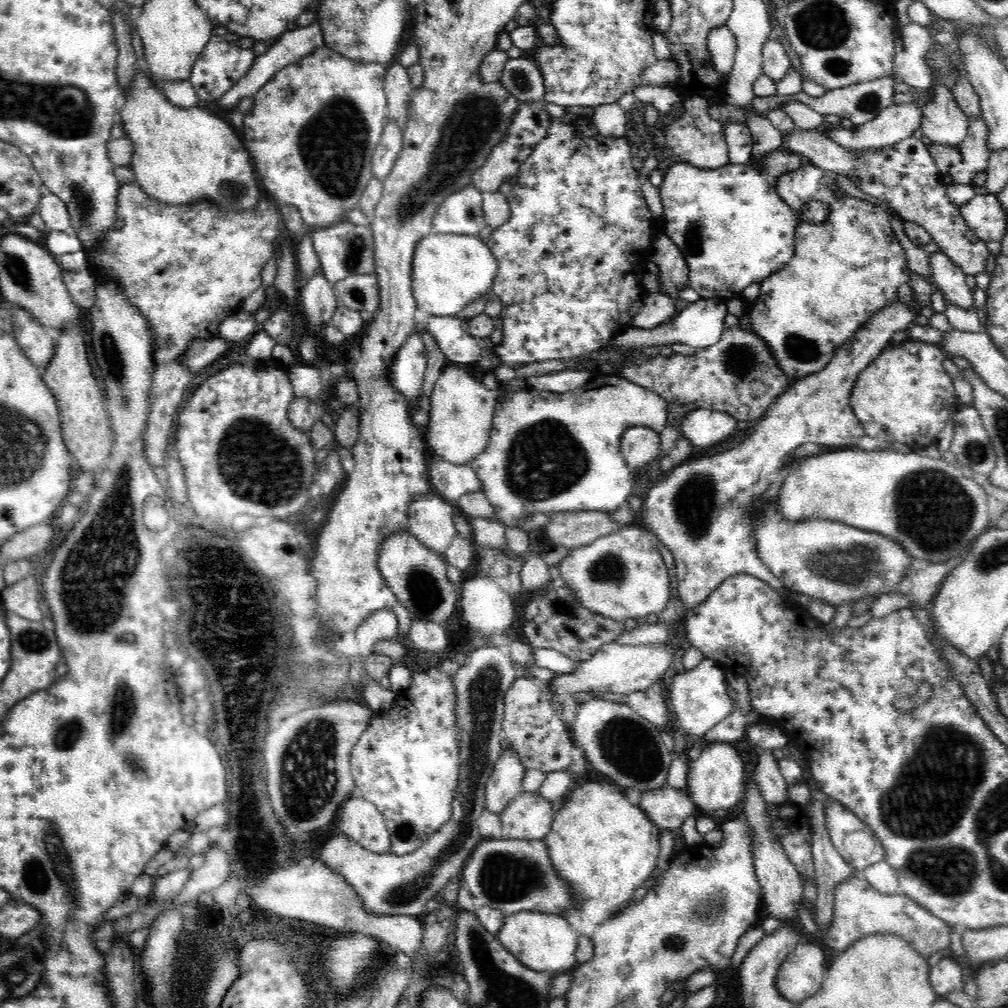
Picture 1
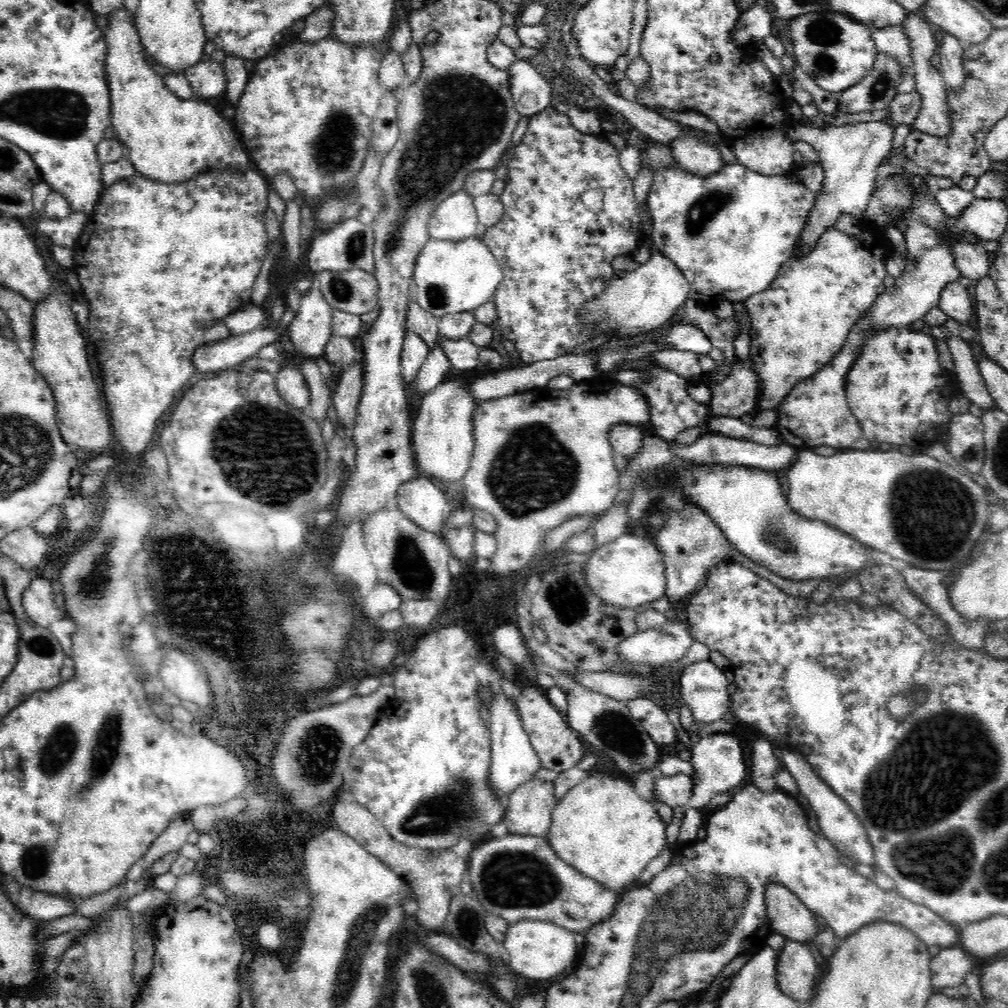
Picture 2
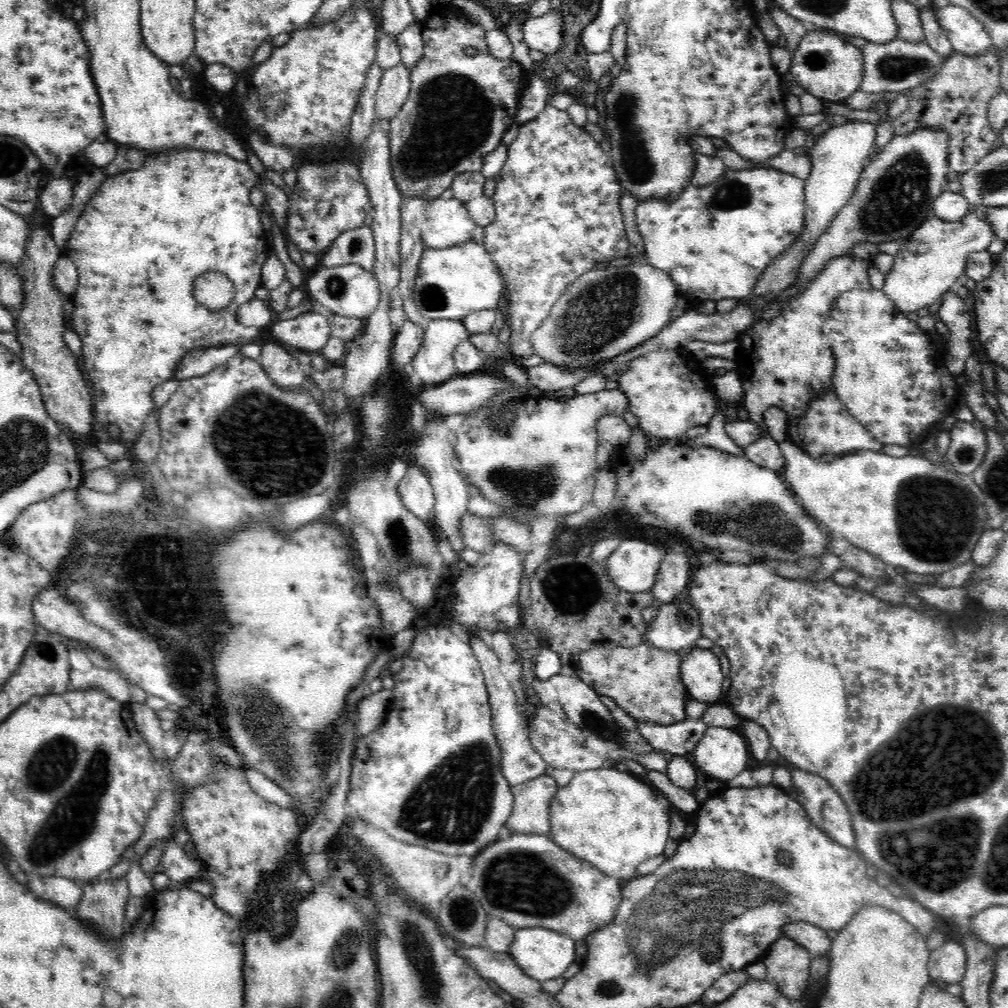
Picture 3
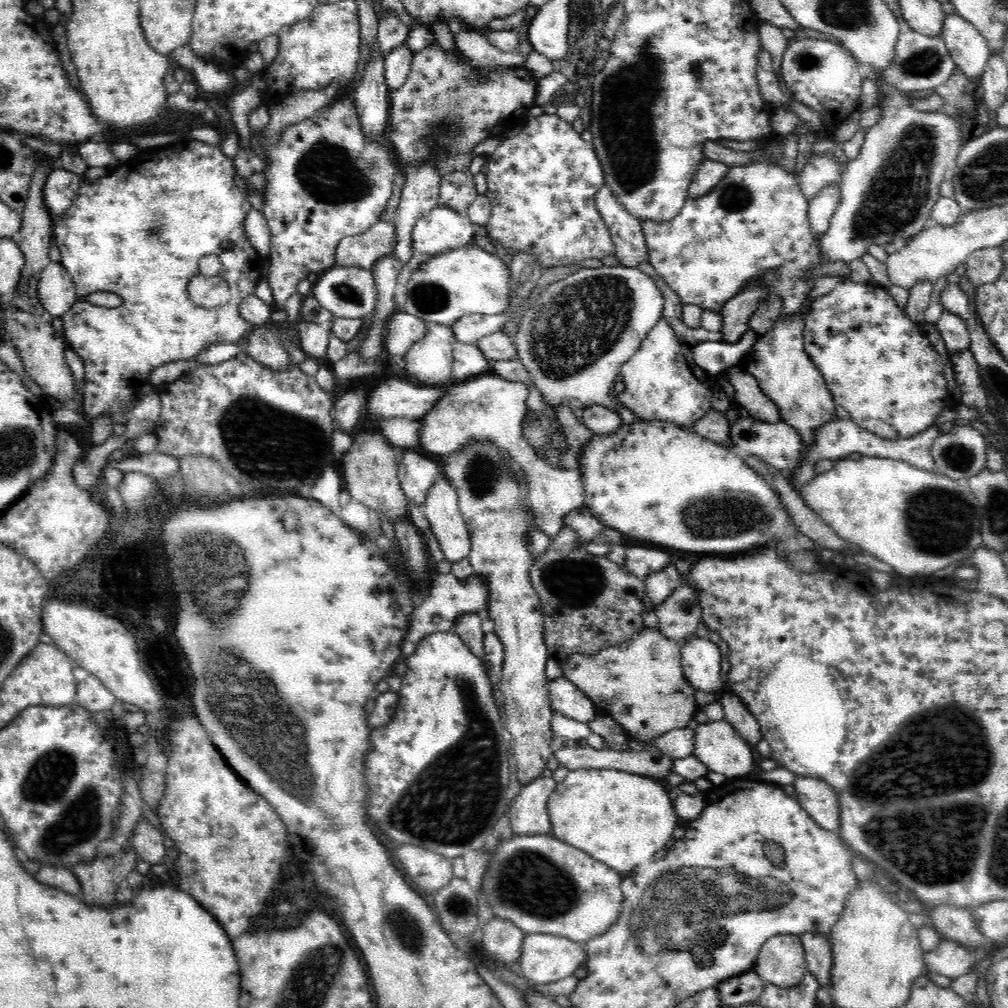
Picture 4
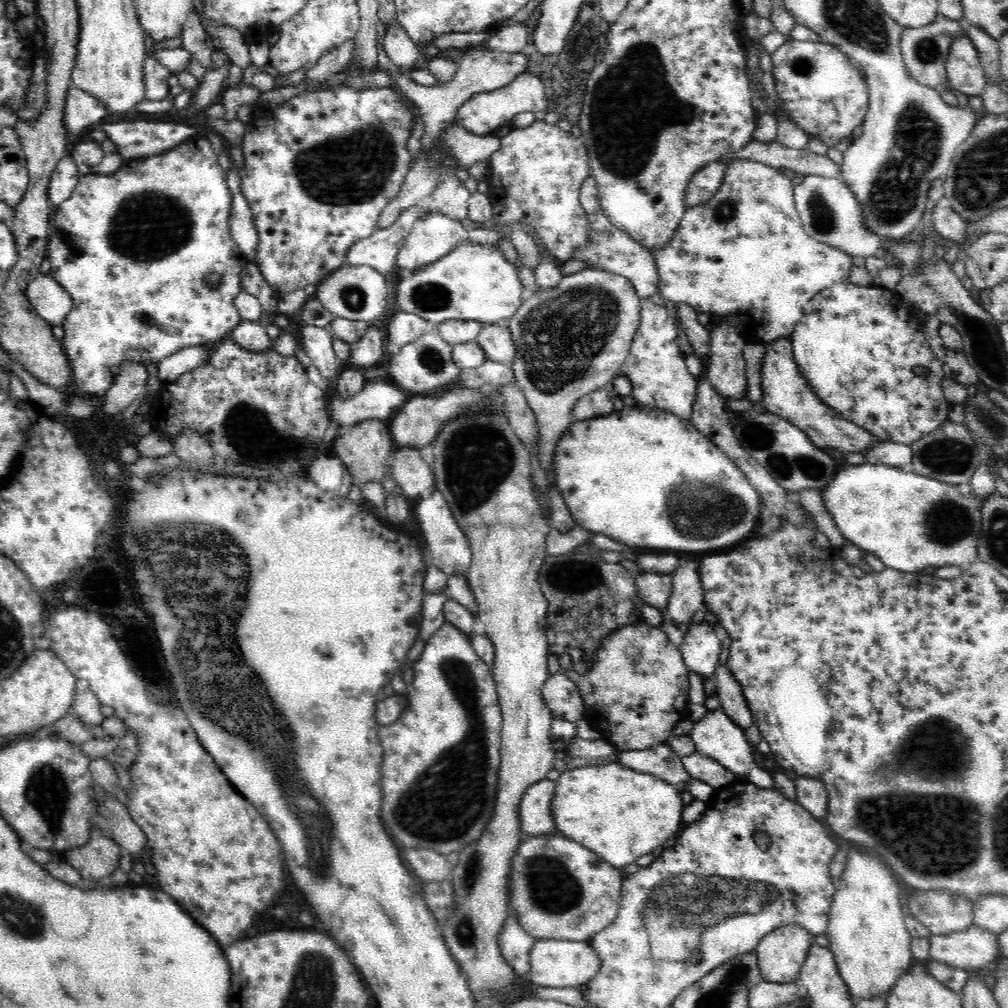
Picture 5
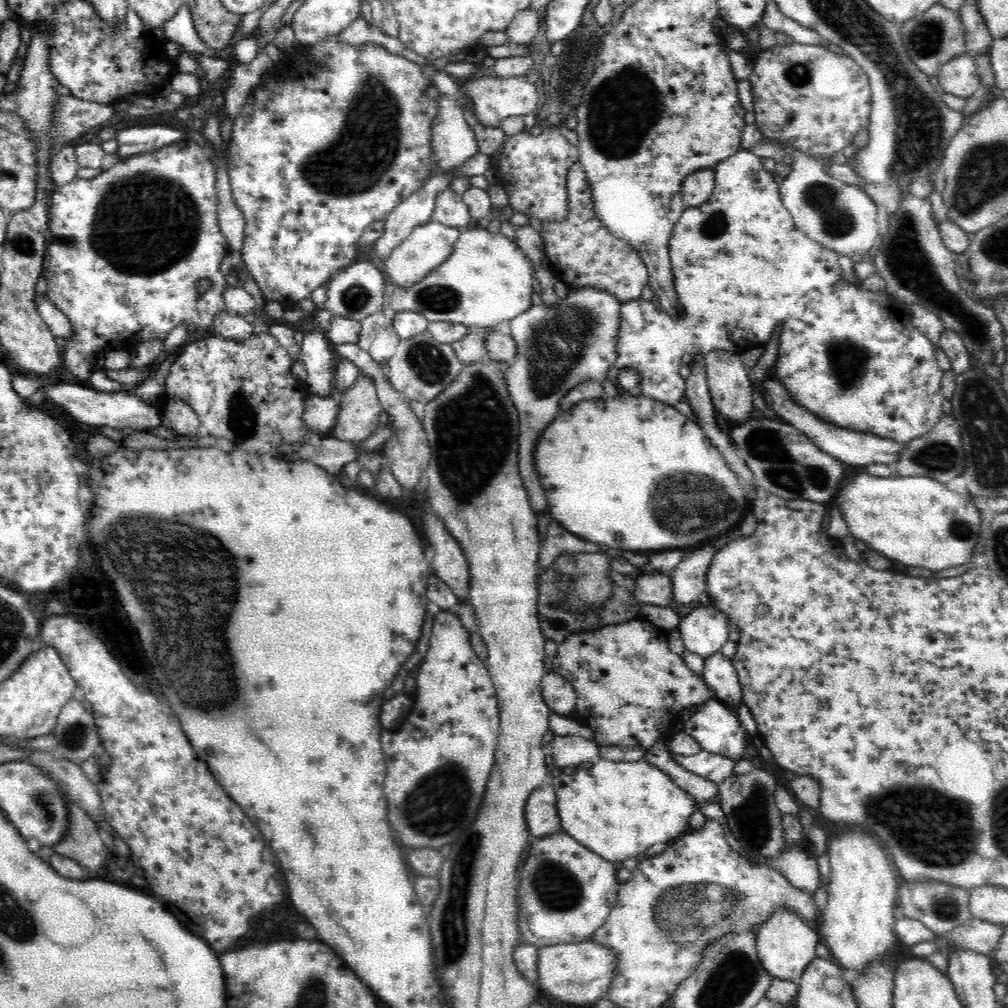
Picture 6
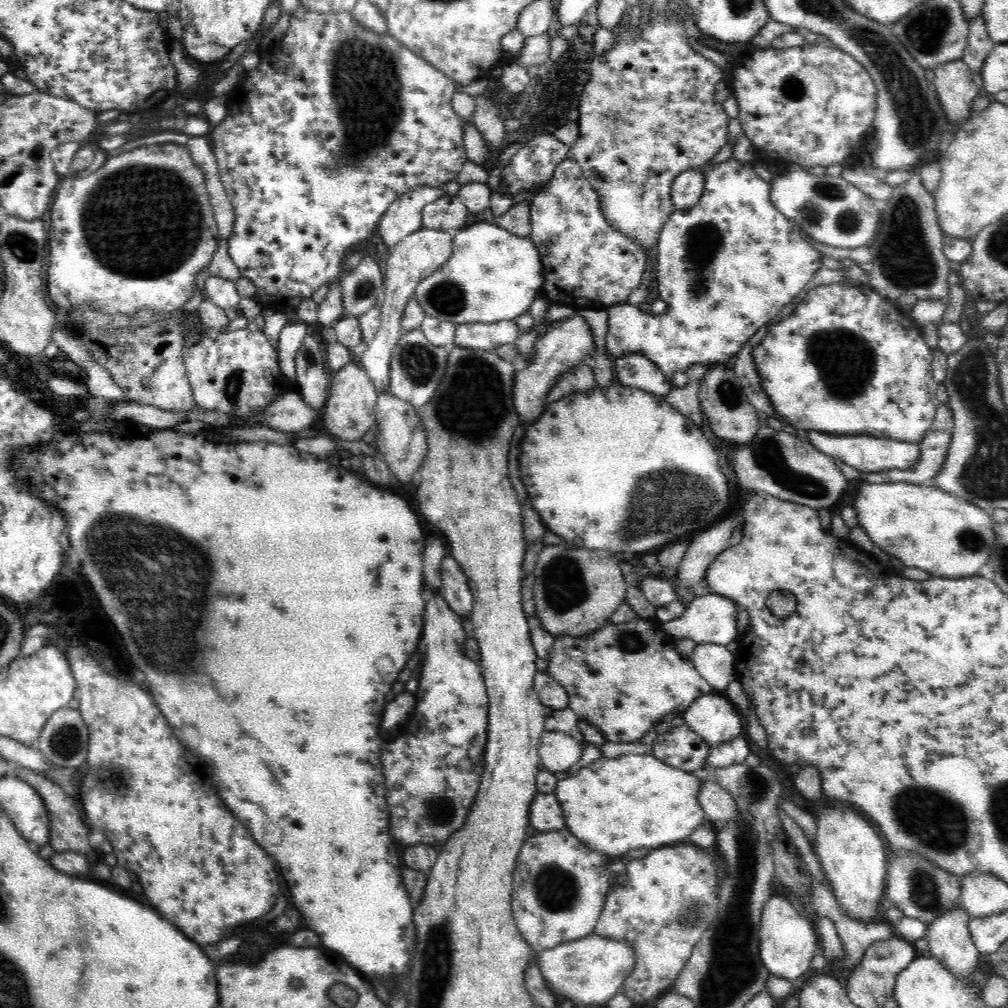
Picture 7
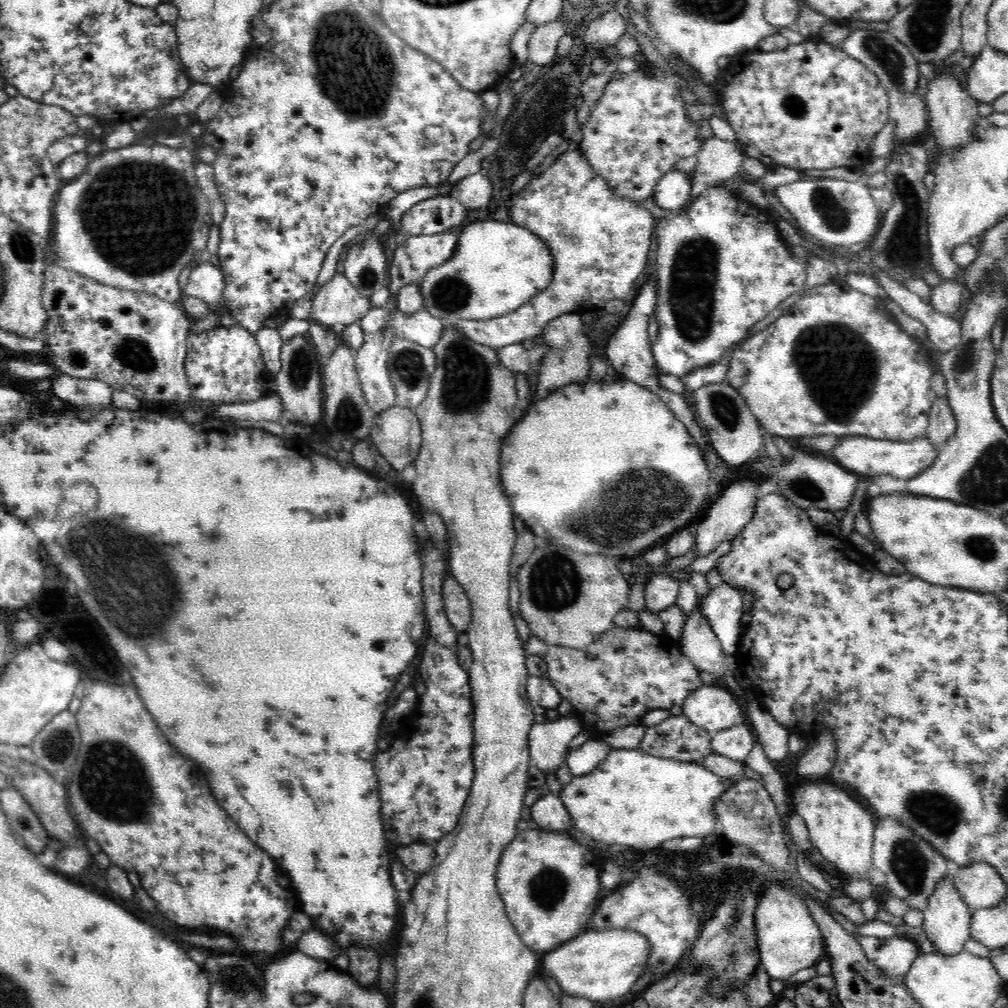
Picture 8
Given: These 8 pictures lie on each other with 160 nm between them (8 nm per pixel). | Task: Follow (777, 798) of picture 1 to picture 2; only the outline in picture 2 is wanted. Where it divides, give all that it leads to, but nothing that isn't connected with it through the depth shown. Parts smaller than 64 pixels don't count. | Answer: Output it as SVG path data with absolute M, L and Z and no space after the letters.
M763 735L753 742L751 746L752 770L750 778L752 783L764 792L780 790L776 784L776 774L781 768L778 758L774 755L772 741Z

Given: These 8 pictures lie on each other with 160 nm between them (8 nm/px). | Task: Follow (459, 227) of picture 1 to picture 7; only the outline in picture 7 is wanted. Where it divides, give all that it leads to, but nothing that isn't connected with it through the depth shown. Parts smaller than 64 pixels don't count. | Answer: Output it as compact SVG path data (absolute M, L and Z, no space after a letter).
M422 227L403 238L393 249L390 250L386 260L386 273L383 280L385 291L384 304L381 306L380 328L375 332L372 342L367 344L365 354L360 358L360 367L368 373L376 392L389 392L390 363L394 347L404 333L401 320L405 306L415 296L415 288L421 280L428 278L440 265L452 256L454 232L434 230Z

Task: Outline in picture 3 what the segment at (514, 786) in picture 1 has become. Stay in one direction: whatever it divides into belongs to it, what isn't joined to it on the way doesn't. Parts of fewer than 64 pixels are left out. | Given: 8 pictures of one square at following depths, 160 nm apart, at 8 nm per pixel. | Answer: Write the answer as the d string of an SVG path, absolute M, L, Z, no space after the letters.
M480 634L470 635L470 646L480 663L486 681L493 718L492 728L501 752L501 773L510 783L510 786L516 786L537 776L544 775L546 761L541 757L541 754L535 751L531 743L527 729L528 716L518 711L516 692L510 686L510 682L506 680L506 676L502 674L502 670L500 670L498 655L490 649L488 643Z

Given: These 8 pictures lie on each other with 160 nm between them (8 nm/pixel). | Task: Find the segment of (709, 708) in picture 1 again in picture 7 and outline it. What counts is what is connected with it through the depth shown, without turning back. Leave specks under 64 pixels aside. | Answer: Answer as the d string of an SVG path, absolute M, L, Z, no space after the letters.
M709 593L706 596L695 597L684 609L680 618L660 624L664 632L674 640L678 638L690 638L696 644L714 642L718 645L727 645L730 642L738 642L740 635L737 628L738 605L728 598Z

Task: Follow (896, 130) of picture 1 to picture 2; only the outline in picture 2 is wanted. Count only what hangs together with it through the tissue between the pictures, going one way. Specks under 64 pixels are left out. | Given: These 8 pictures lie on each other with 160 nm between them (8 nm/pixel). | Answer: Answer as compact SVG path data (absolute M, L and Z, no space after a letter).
M874 120L874 122L858 122L858 124L841 126L828 125L821 128L796 122L787 128L787 135L792 143L802 141L812 145L820 157L820 166L824 171L822 190L815 196L806 226L800 232L794 246L794 251L796 249L800 251L798 255L805 255L812 247L815 247L816 241L828 227L837 224L842 214L850 214L858 220L865 214L877 183L876 168L892 149L894 125L883 122L883 120Z

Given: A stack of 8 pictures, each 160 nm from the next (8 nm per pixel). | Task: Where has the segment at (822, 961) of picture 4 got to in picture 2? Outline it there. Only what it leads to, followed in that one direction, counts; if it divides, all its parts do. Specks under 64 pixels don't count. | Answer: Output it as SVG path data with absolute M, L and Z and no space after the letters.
M780 881L765 886L765 905L772 932L782 934L787 940L806 944L813 941L819 929L817 917Z

